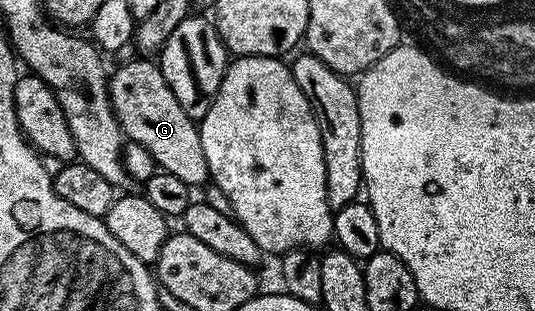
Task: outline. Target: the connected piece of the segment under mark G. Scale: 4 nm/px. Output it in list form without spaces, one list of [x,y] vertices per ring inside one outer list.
[[[136,58],[124,64],[116,73],[111,73],[106,84],[106,95],[112,113],[120,124],[120,131],[131,143],[150,150],[157,169],[182,178],[189,186],[204,186],[209,183],[206,150],[202,150],[202,138],[197,121],[178,106],[174,90],[160,73],[159,63],[148,58]]]

